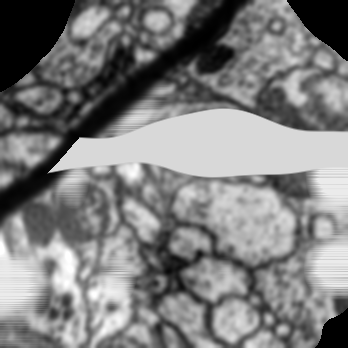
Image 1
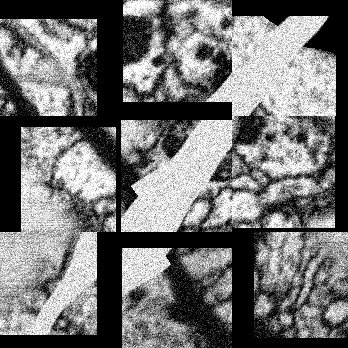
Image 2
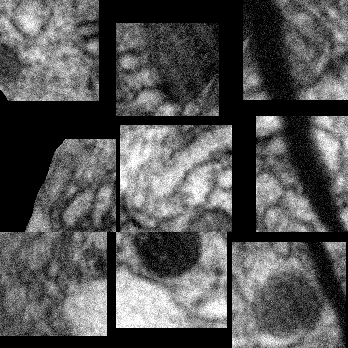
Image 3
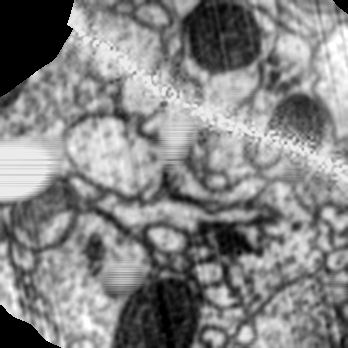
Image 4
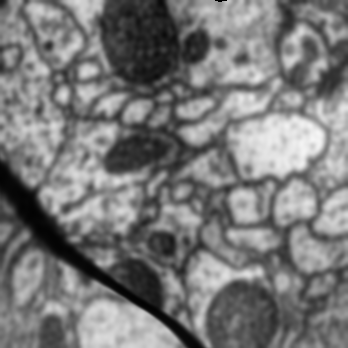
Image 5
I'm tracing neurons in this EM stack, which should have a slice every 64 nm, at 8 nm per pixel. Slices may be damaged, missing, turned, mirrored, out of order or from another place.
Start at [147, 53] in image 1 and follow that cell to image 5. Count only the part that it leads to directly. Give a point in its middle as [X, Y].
[109, 107]

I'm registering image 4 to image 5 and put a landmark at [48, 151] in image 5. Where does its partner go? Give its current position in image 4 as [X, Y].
[283, 298]

